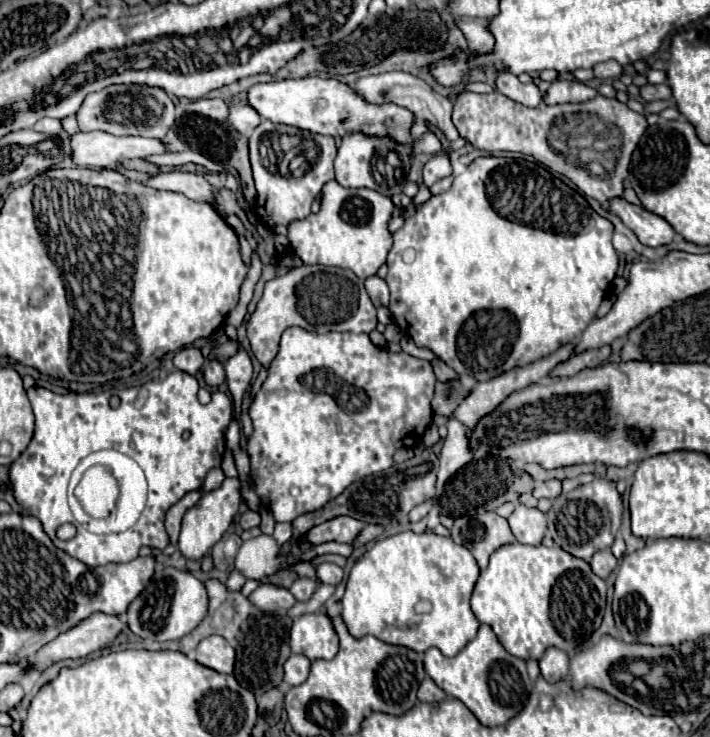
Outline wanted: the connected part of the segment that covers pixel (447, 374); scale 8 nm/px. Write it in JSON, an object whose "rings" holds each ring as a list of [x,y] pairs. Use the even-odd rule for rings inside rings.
{"rings":[[[435,359],[435,361],[433,361],[433,369],[435,369],[439,381],[451,381],[451,379],[457,377],[457,373],[455,373],[451,367],[447,367],[441,359]]]}

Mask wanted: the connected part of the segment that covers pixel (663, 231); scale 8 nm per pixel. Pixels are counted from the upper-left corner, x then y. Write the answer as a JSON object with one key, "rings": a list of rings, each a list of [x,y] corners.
{"rings":[[[623,197],[611,199],[609,211],[615,213],[639,237],[643,245],[659,247],[663,243],[671,243],[671,239],[675,237],[673,227],[663,217],[647,211],[641,205],[633,205]]]}

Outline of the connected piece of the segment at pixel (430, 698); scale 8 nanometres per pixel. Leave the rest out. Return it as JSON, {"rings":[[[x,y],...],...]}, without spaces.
{"rings":[[[427,677],[427,679],[421,683],[417,697],[419,697],[419,701],[423,701],[423,703],[435,703],[435,701],[443,701],[447,695],[445,695],[443,689],[439,689],[439,687],[435,685],[435,681],[433,681],[431,677]]]}

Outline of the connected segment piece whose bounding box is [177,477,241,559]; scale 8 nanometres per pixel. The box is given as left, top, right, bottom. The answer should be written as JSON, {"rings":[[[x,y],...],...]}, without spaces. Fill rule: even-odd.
{"rings":[[[225,477],[223,485],[215,491],[205,493],[197,505],[187,509],[183,521],[181,521],[181,533],[179,533],[179,551],[185,559],[201,559],[229,529],[237,509],[241,503],[241,481],[239,477]]]}

